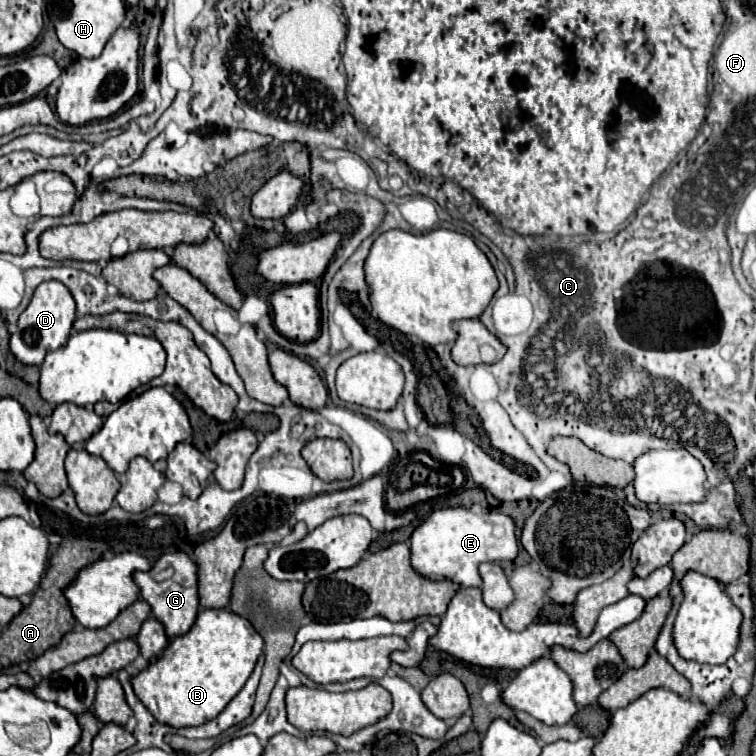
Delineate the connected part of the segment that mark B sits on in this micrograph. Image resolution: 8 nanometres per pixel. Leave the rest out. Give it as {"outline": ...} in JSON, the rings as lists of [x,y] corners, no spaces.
{"outline":[[[202,610],[188,634],[168,644],[164,654],[132,680],[136,696],[152,716],[168,726],[202,726],[216,718],[250,678],[264,640],[252,622],[230,610]]]}

